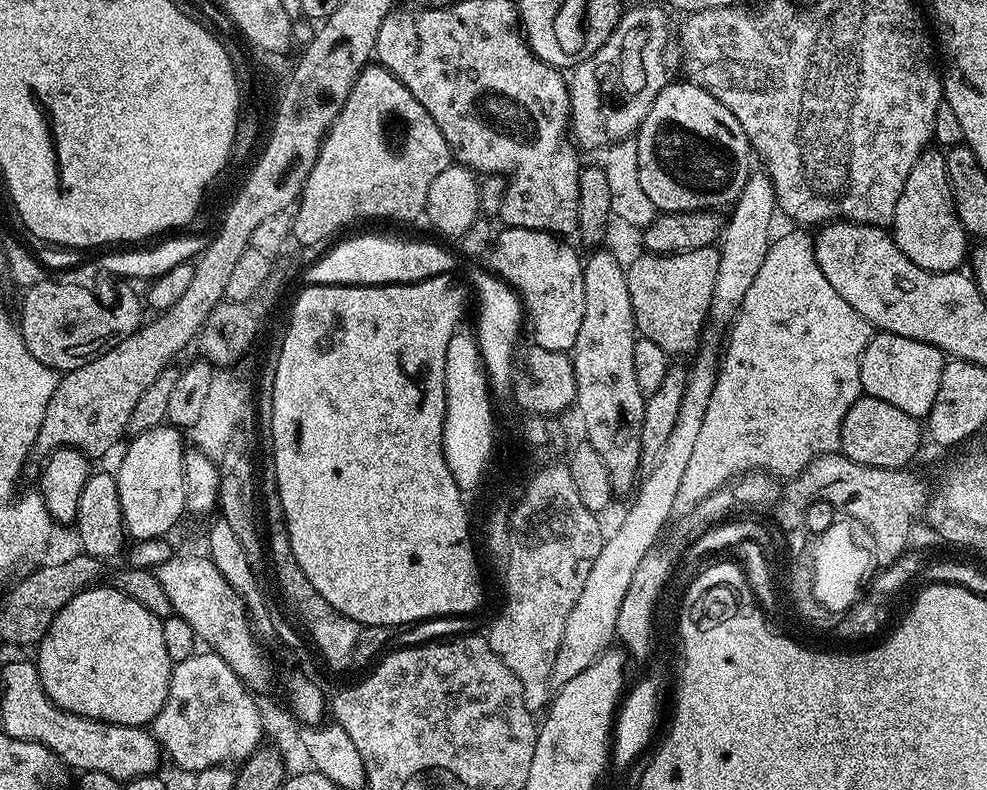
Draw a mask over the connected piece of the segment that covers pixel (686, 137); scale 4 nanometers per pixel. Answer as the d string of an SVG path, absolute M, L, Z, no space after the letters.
M670 82L661 90L634 137L638 146L638 180L660 214L727 209L735 204L748 181L750 145L746 130L738 126L738 118L734 118L718 98L694 83L683 83Z

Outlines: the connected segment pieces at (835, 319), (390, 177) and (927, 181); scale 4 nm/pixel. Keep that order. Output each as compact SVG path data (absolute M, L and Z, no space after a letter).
M796 231L800 232L784 232L781 236L779 233L768 245L768 253L761 268L758 269L758 275L754 277L750 290L746 290L746 298L742 298L740 313L730 325L730 331L727 333L729 336L726 336L726 343L722 348L722 359L720 370L716 374L714 394L710 394L710 406L706 406L706 418L702 418L702 426L698 430L698 438L694 442L690 462L686 466L686 475L682 477L682 486L678 486L677 513L691 513L692 509L697 504L701 504L707 496L727 489L737 478L753 470L763 470L780 478L792 478L803 472L814 458L831 452L840 452L840 431L842 422L846 418L846 410L850 410L850 406L854 406L854 402L862 395L860 359L866 350L868 341L874 335L874 328L862 314L854 310L849 302L846 302L845 298L842 298L842 295L838 294L837 290L830 286L830 282L826 280L826 276L819 269L816 261L816 245L813 237L804 233L807 231Z
M379 66L364 68L358 74L350 94L338 114L338 118L324 135L324 141L320 143L318 158L306 178L304 188L300 191L300 199L295 205L294 215L292 216L292 236L295 243L296 240L300 244L320 244L323 240L328 239L328 241L331 241L333 239L331 236L339 228L344 228L347 224L354 223L355 220L372 220L375 216L381 216L384 220L421 219L424 216L426 194L430 194L430 182L434 182L434 178L438 178L438 174L442 174L442 170L446 170L451 163L453 163L452 152L448 149L446 138L442 138L442 130L438 130L438 122L434 122L434 118L430 118L430 114L426 114L426 106L422 106L422 102L418 102L418 98L414 98L414 94L410 94L410 90L406 90L406 86L402 86L402 82L398 82L394 73L387 72Z
M924 151L918 162L914 162L914 170L910 170L906 186L902 186L902 198L898 198L890 231L898 250L902 250L906 258L922 270L954 272L969 255L970 237L956 213L950 178L944 165L944 152L932 151Z

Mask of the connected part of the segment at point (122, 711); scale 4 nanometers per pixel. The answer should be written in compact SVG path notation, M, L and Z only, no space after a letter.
M91 586L80 591L76 597L66 602L65 606L49 627L48 632L42 637L35 649L34 663L42 686L46 690L48 697L63 710L63 712L73 712L79 716L86 718L94 718L102 722L110 722L118 726L134 726L135 728L143 728L151 725L158 713L162 710L162 706L168 697L170 690L170 678L172 677L173 663L170 654L166 654L166 646L162 639L162 620L161 617L150 614L150 610L146 610L146 606L138 606L138 602L134 602L134 598L130 598L126 594L122 594L114 586L108 588L100 588L101 586Z

